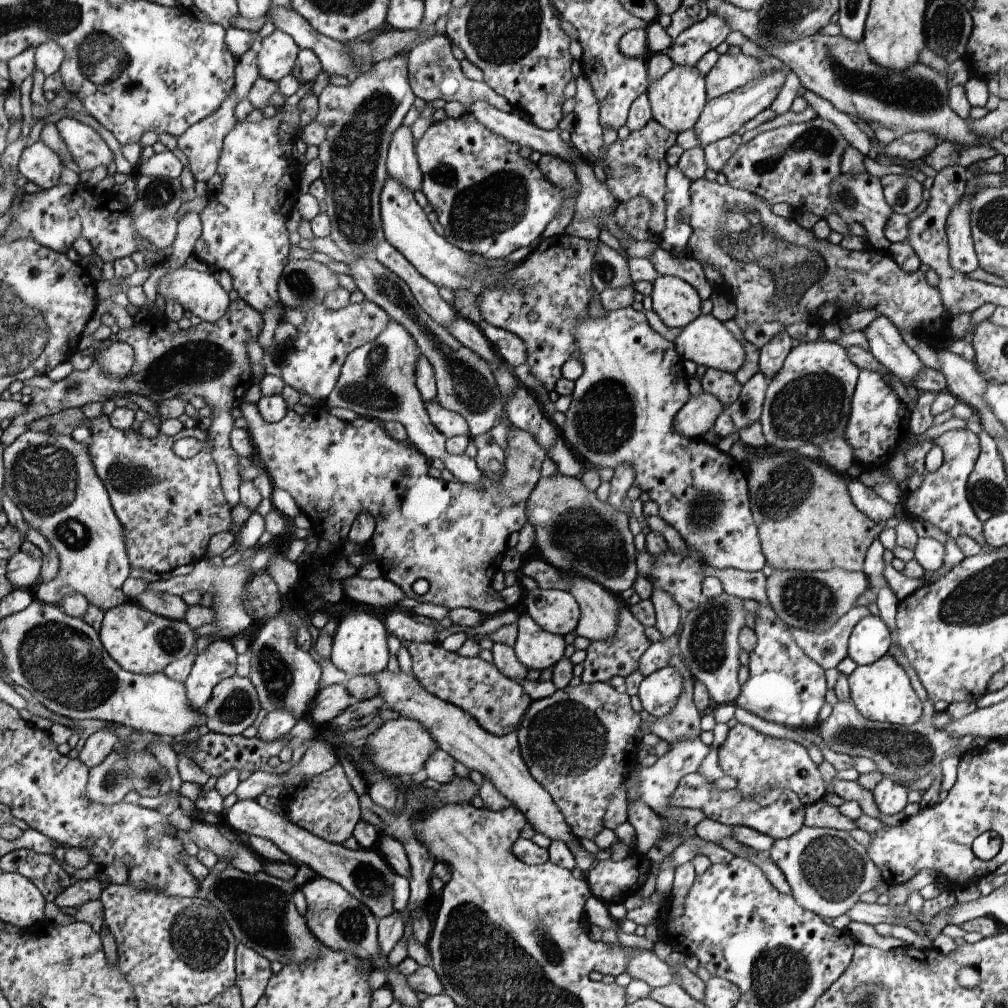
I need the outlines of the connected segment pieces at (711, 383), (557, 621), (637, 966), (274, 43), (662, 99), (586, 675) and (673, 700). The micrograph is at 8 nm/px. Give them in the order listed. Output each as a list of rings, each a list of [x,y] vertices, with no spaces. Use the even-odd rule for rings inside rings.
[[[708,368],[701,380],[702,391],[712,394],[727,409],[743,393],[740,380],[736,380],[734,373],[723,372]]]
[[[563,589],[525,590],[521,600],[527,614],[545,632],[566,637],[575,633],[580,621],[576,600]]]
[[[630,949],[630,958],[626,962],[625,972],[633,980],[646,982],[654,989],[673,983],[671,968],[662,960],[659,960],[652,951]]]
[[[278,30],[268,38],[262,38],[255,49],[260,77],[276,84],[293,74],[298,52],[303,52],[292,37]]]
[[[674,65],[662,79],[654,82],[647,90],[653,120],[678,136],[682,132],[693,130],[706,104],[707,86],[704,84],[707,82],[704,82],[705,78],[695,67]]]
[[[619,601],[616,633],[604,641],[592,641],[586,651],[584,672],[581,676],[582,683],[591,684],[596,682],[611,683],[615,676],[627,677],[639,668],[639,659],[651,646],[652,642],[645,634],[645,627],[632,616],[626,603]]]
[[[670,666],[644,677],[638,686],[642,708],[650,716],[662,717],[675,709],[683,693],[683,677]]]

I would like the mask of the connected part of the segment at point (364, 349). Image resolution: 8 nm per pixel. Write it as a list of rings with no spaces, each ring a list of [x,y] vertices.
[[[390,320],[387,328],[371,342],[356,348],[347,357],[335,390],[324,401],[328,409],[345,408],[365,419],[380,420],[381,423],[394,422],[404,426],[407,438],[416,449],[429,460],[442,460],[457,482],[476,487],[483,480],[483,473],[474,459],[466,454],[451,455],[446,453],[447,440],[433,425],[426,405],[417,390],[416,366],[420,350],[416,340],[401,323]]]

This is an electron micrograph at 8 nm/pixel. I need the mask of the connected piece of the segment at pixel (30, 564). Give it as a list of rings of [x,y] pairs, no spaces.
[[[25,552],[17,553],[7,562],[7,580],[11,581],[14,590],[31,589],[39,578],[42,564],[42,560]]]

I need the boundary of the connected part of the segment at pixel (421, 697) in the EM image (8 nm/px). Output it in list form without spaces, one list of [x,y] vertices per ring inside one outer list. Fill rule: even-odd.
[[[385,669],[374,676],[379,687],[378,695],[388,709],[400,717],[418,722],[431,734],[438,749],[444,750],[454,761],[462,763],[468,769],[477,770],[484,778],[492,781],[503,796],[513,803],[513,807],[527,817],[536,833],[542,833],[551,841],[561,840],[566,844],[577,840],[566,818],[552,801],[551,794],[531,776],[519,744],[519,727],[507,736],[493,736],[485,732],[470,713],[427,692],[412,673],[401,671],[394,674]]]

